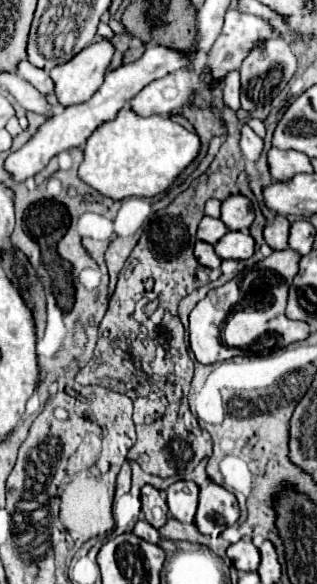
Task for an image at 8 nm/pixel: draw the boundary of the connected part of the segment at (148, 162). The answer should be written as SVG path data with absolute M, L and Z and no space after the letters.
M122 108L114 120L98 126L84 148L84 162L78 176L100 194L122 200L128 196L150 198L170 188L176 176L196 158L200 140L168 116L138 116Z

